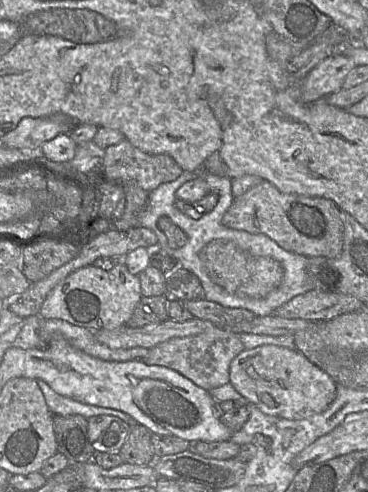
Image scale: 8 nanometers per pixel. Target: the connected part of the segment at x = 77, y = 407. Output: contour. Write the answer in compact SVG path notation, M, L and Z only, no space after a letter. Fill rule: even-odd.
M36 380L53 415L81 415L87 419L96 415L116 416L130 426L137 423L129 414L120 410L78 402L55 392L45 381Z

